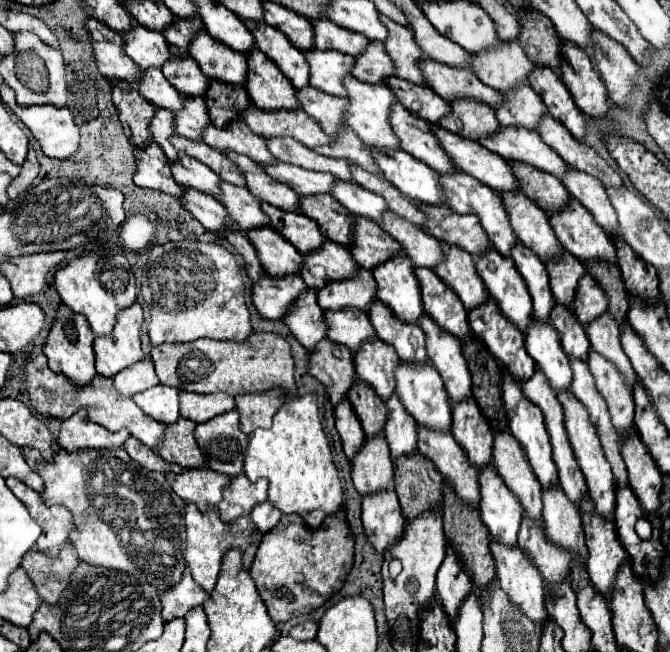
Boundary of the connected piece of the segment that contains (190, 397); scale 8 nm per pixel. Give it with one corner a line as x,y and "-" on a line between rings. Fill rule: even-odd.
179,391
179,407
181,407
179,409
181,417
191,419
195,423
205,423
215,415
235,409
235,401
227,393
199,395
189,391

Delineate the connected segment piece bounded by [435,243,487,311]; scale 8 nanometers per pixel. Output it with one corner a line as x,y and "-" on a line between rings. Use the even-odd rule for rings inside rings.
441,243
443,247
443,263
435,267
435,273
447,287
451,287
459,299
463,301
465,309
473,309
487,301
485,285
475,269
475,263
467,251
459,251
459,247
451,247
449,243

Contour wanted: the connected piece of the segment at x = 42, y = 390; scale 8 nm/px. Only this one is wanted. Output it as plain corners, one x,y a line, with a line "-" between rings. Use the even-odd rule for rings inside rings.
35,353
31,355
33,359
29,359
23,367
25,371
25,385
27,385
27,393
31,399
31,405
37,409
37,413
41,413
43,417
55,417
55,419
69,419
73,413
77,413
81,407
87,409
87,417
103,427
107,427
109,431
119,431
119,429
129,429
129,433
133,437
137,437
143,445
151,447
153,451
157,451
157,445
163,437
163,423
155,423
155,419
151,419
149,415
143,415
143,411
133,403
133,399
123,399
119,395
119,391
115,391
113,379
103,379
101,375
95,375
95,379
87,385
87,387
79,387
75,383
71,383
71,379
67,379
65,375
53,373
47,365
47,357
43,353

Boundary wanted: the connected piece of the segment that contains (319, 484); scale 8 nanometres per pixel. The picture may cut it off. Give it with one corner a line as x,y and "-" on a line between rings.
305,395
297,399
287,399
281,409
273,417
273,427
271,429
257,429
247,447
245,455
245,475
249,481
257,481
259,477
269,479
269,503
277,507
281,513
297,513
303,517
303,521
311,527
317,529
325,517
335,515
341,505
343,505
343,487
339,483
337,469
333,465
331,457
331,447
327,441
327,435
323,431
321,419
319,419
319,407
317,407
317,397
315,395

